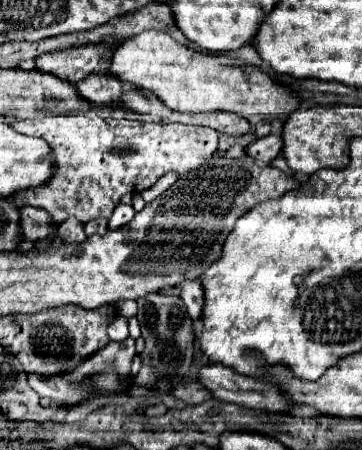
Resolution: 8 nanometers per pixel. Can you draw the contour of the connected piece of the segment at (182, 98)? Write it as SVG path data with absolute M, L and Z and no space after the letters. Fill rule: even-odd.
M160 31L160 39L154 41L152 37L152 61L136 61L136 59L126 59L120 57L118 53L112 55L108 61L110 73L120 77L122 81L128 81L140 89L152 91L160 101L164 101L166 107L174 111L186 111L186 113L204 113L204 111L232 111L238 113L240 117L250 117L250 115L282 115L282 113L292 113L300 97L298 93L290 91L288 87L276 83L270 75L266 75L260 67L242 63L240 59L232 59L226 55L214 55L214 53L198 53L192 51L180 43L176 43L168 33Z

